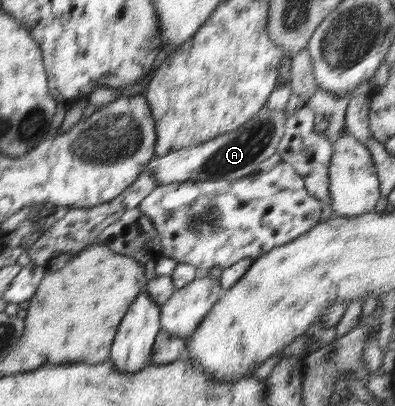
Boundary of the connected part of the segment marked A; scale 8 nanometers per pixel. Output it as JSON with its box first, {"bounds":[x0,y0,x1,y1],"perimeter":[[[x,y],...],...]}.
{"bounds":[146,105,285,185],"perimeter":[[[264,105],[247,123],[235,131],[212,137],[206,142],[180,147],[161,157],[154,157],[146,170],[152,173],[158,185],[173,182],[202,182],[205,180],[236,180],[254,173],[260,164],[277,152],[279,140],[285,133],[284,110],[272,110]]]}

